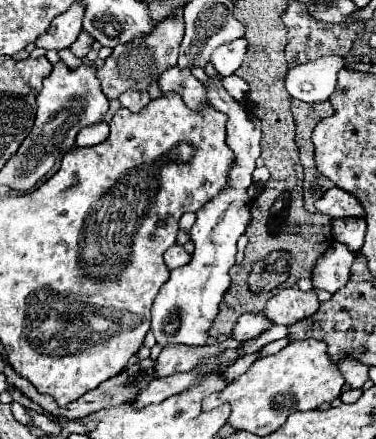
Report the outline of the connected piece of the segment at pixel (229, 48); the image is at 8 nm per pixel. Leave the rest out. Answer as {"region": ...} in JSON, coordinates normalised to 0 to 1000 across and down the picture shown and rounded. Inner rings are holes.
{"region":[[[646,87],[620,91],[620,96],[598,96],[593,105],[582,105],[566,128],[561,128],[561,146],[572,150],[582,173],[614,173],[646,141],[657,123],[657,96]]]}

